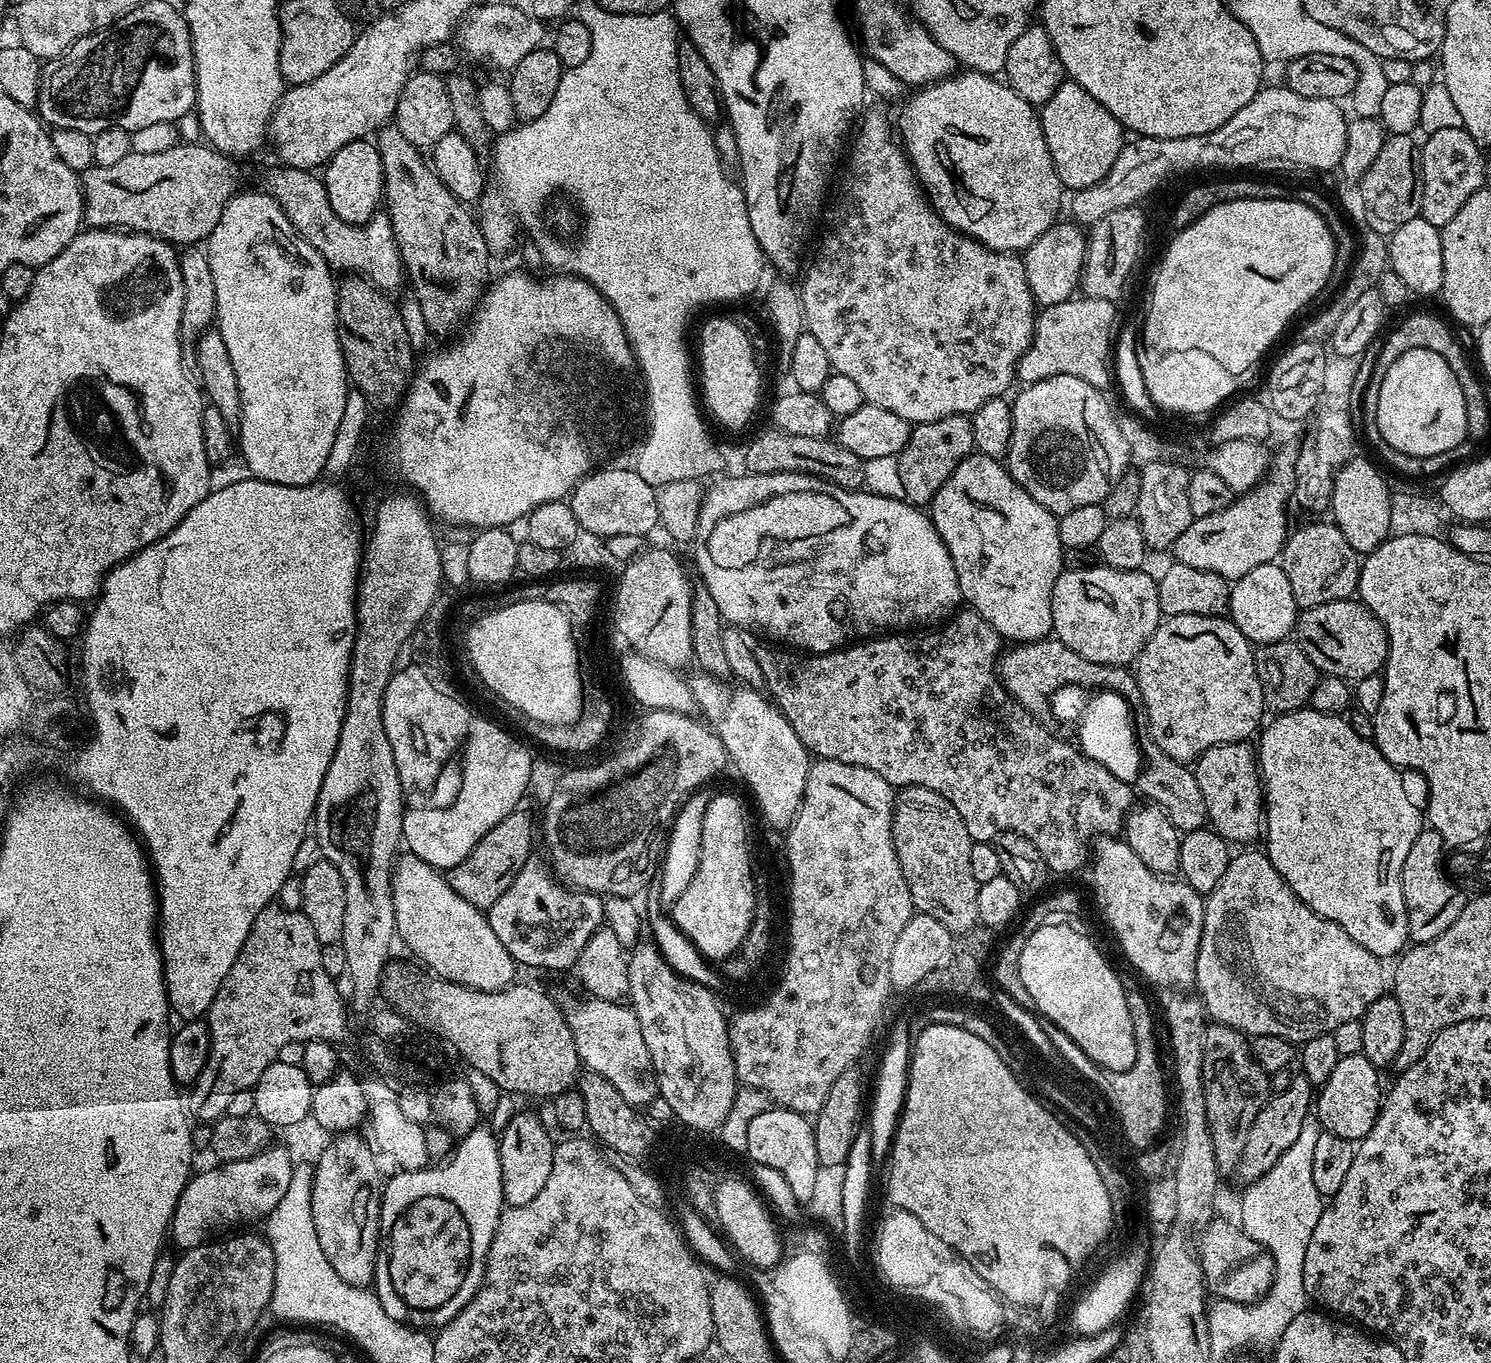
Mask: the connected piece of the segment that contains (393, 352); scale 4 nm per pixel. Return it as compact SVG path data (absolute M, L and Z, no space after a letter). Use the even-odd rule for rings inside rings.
M345 275L338 284L336 314L343 329L340 345L349 381L374 407L392 410L404 399L418 360L412 357L414 350L397 301L387 300L384 296L387 295L363 276Z

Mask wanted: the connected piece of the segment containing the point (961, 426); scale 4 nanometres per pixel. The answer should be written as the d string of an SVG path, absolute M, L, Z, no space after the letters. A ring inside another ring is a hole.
M968 416L938 418L934 422L915 425L906 446L896 457L904 499L917 506L931 505L934 494L942 490L942 482L946 482L946 478L958 470L958 462L972 455L975 447L974 426Z

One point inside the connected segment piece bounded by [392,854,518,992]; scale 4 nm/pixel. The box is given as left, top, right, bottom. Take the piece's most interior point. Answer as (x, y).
(453, 939)

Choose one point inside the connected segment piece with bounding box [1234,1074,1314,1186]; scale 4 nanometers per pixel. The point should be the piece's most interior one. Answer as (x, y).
(1277, 1125)

